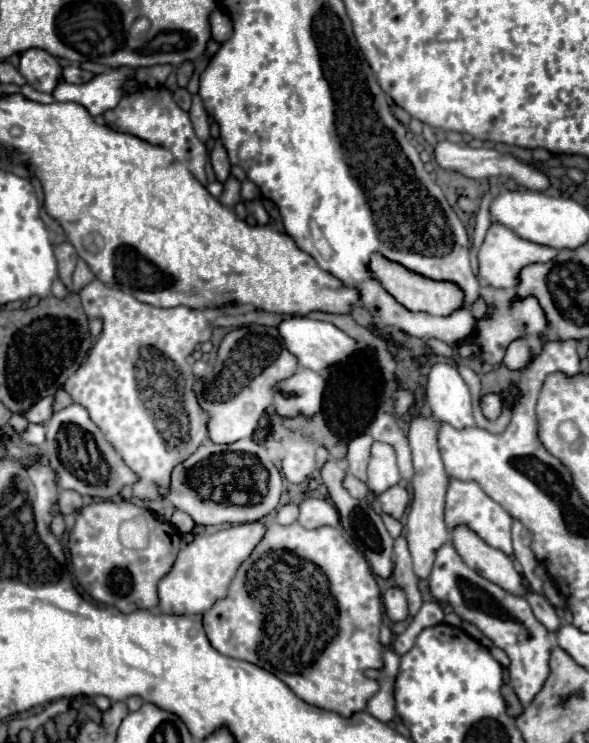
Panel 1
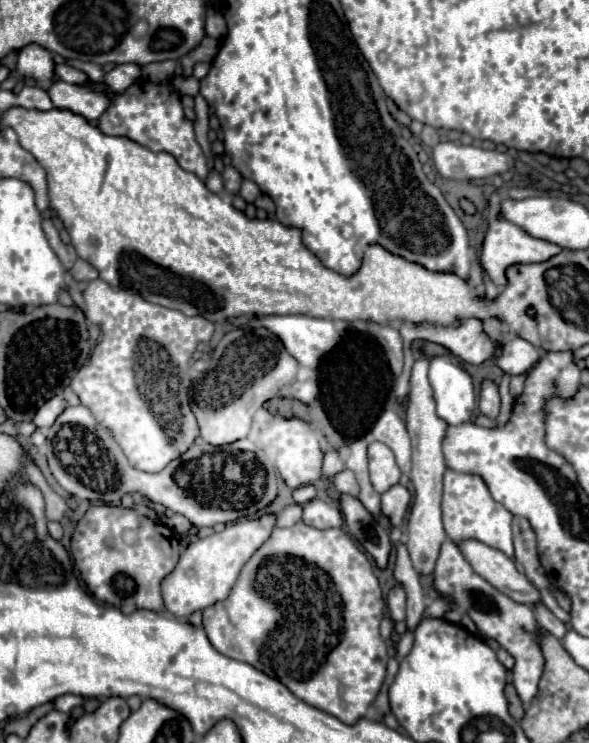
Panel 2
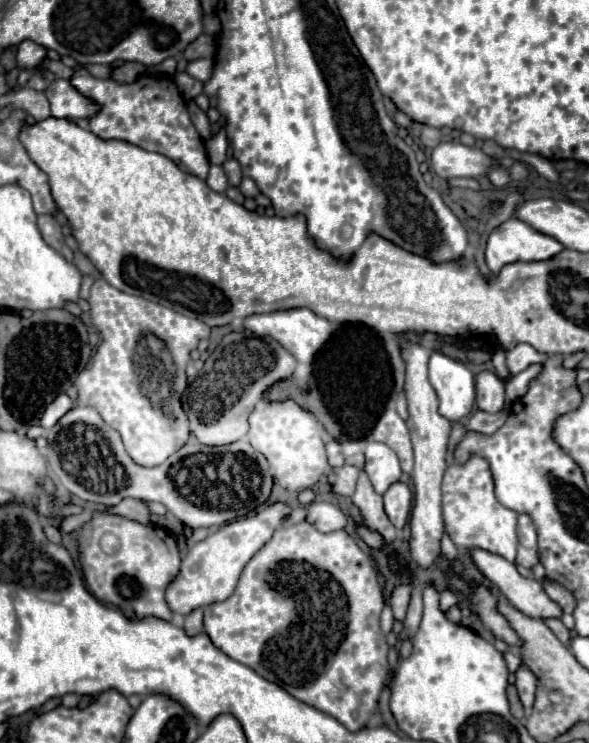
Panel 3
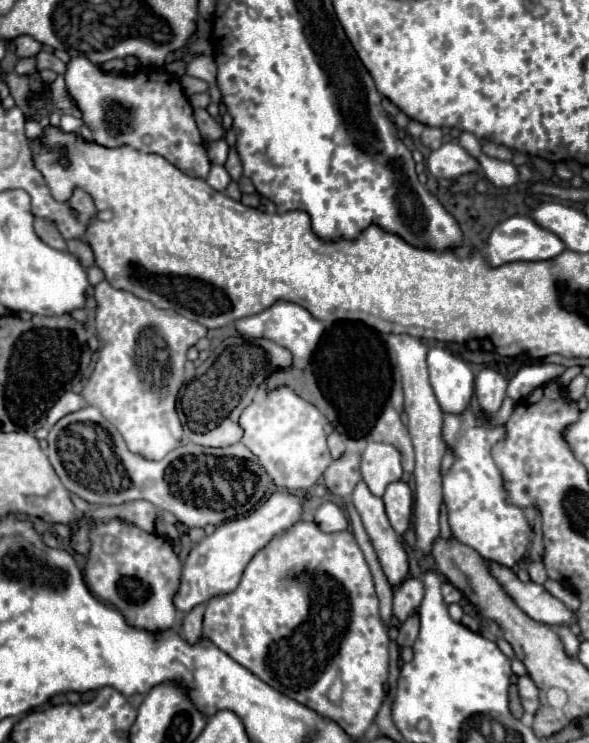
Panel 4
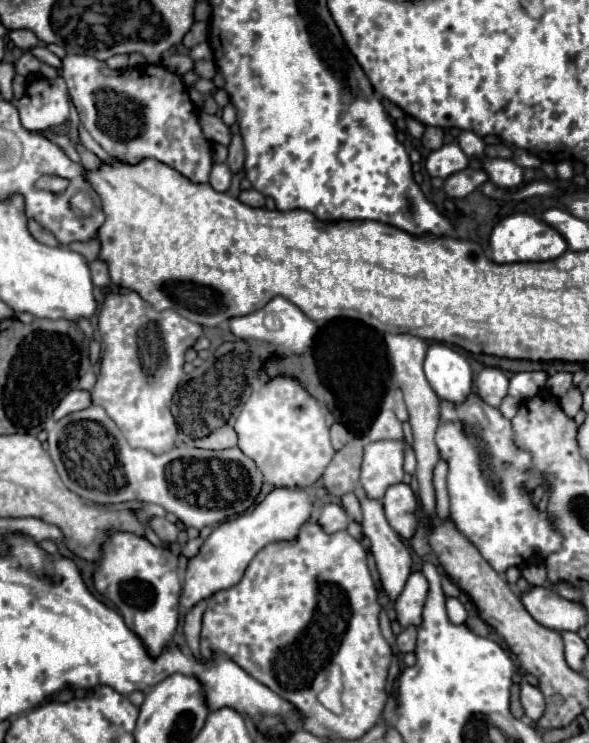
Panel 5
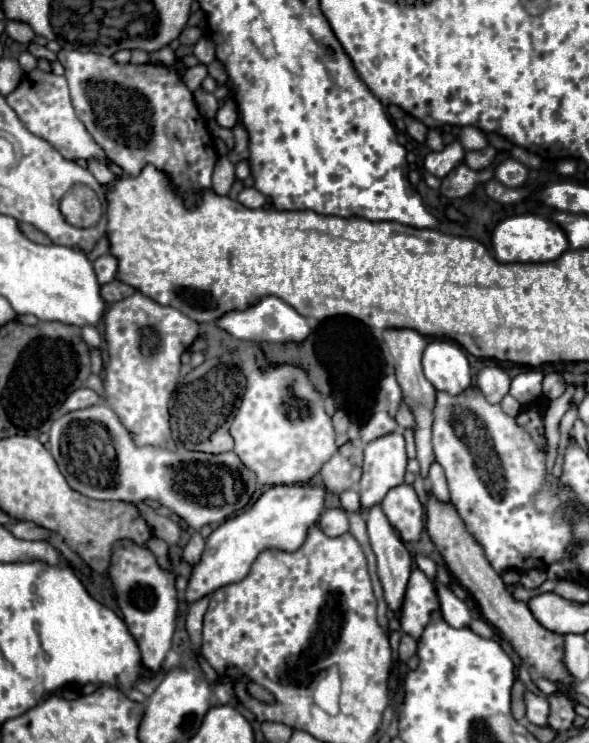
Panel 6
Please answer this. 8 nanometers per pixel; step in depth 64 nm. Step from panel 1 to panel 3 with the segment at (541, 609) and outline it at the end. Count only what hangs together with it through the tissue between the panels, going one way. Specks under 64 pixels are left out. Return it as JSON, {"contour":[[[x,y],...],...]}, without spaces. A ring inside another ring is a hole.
{"contour":[[[546,620],[546,624],[552,628],[552,632],[558,636],[558,640],[560,640],[562,644],[570,646],[570,642],[572,642],[572,634],[570,634],[570,630],[568,630],[560,620]]]}

